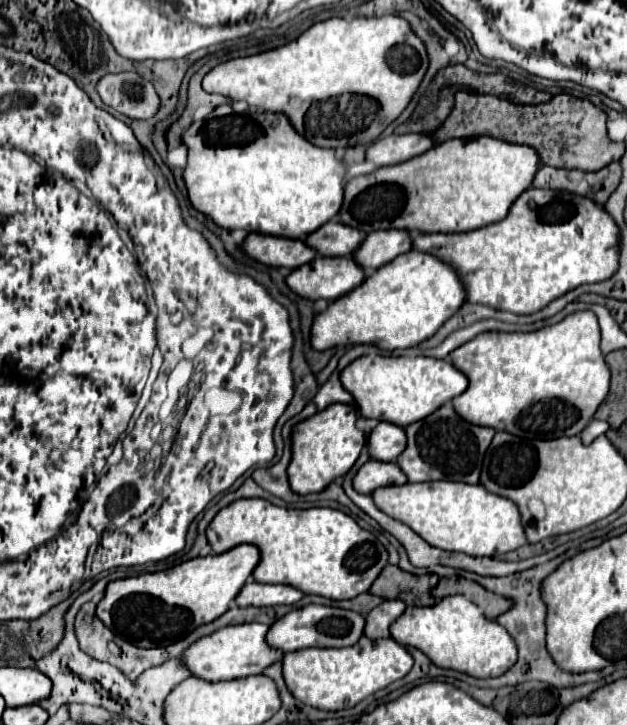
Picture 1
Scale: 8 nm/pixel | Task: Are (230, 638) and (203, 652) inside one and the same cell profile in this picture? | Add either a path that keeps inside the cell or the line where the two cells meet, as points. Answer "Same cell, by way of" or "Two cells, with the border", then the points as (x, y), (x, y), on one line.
Same cell, by way of (219, 649)

